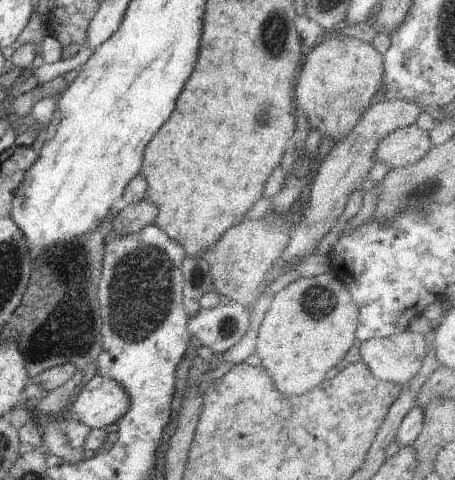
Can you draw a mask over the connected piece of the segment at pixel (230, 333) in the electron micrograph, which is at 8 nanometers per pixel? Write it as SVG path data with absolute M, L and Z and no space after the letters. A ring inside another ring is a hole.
M227 301L209 309L201 307L189 318L187 329L214 354L222 354L244 336L250 324L251 311L241 304Z

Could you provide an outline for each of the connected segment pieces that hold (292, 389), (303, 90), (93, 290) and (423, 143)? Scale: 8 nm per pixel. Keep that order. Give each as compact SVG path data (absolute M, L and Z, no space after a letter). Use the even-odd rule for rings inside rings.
M332 272L315 277L293 278L275 296L256 339L261 366L282 394L298 396L318 386L326 372L343 365L346 352L357 344L358 305Z
M336 35L335 38L324 38L322 43L312 47L306 54L306 62L300 66L298 72L298 86L296 86L296 98L298 98L299 110L308 116L308 120L319 130L324 137L332 136L334 142L345 137L359 123L361 116L370 108L375 99L379 97L381 78L383 75L383 56L368 41L363 41L347 35Z
M90 231L83 235L56 243L42 256L34 260L34 280L30 280L30 290L24 292L24 304L14 310L14 316L1 330L1 340L14 338L22 342L23 359L31 381L54 365L70 363L82 372L94 376L98 368L98 355L102 352L101 332L102 319L98 316L99 282L102 276L103 254L105 247L104 232Z
M414 124L412 127L395 130L380 140L375 163L384 162L391 167L390 170L405 167L424 158L433 146L429 134Z

